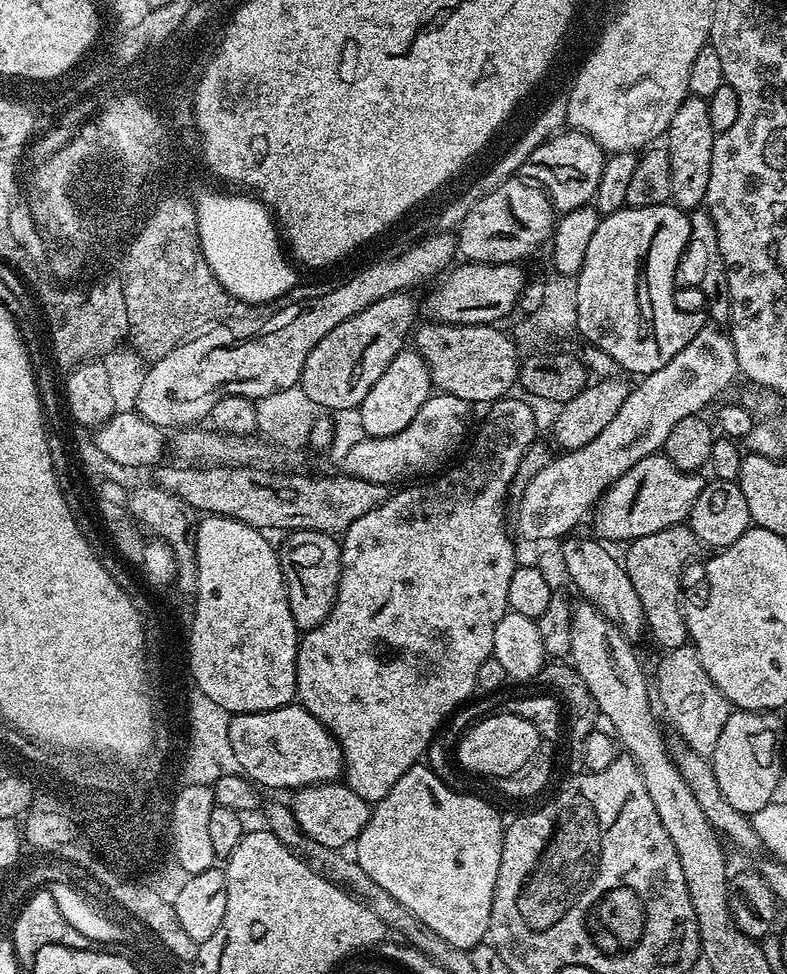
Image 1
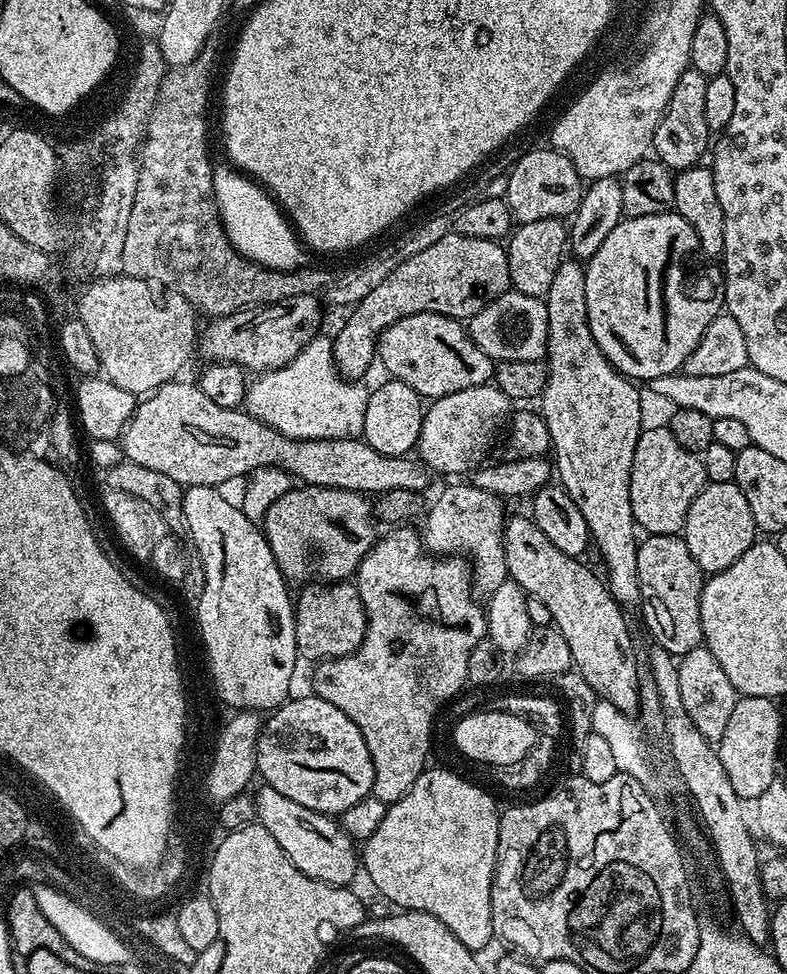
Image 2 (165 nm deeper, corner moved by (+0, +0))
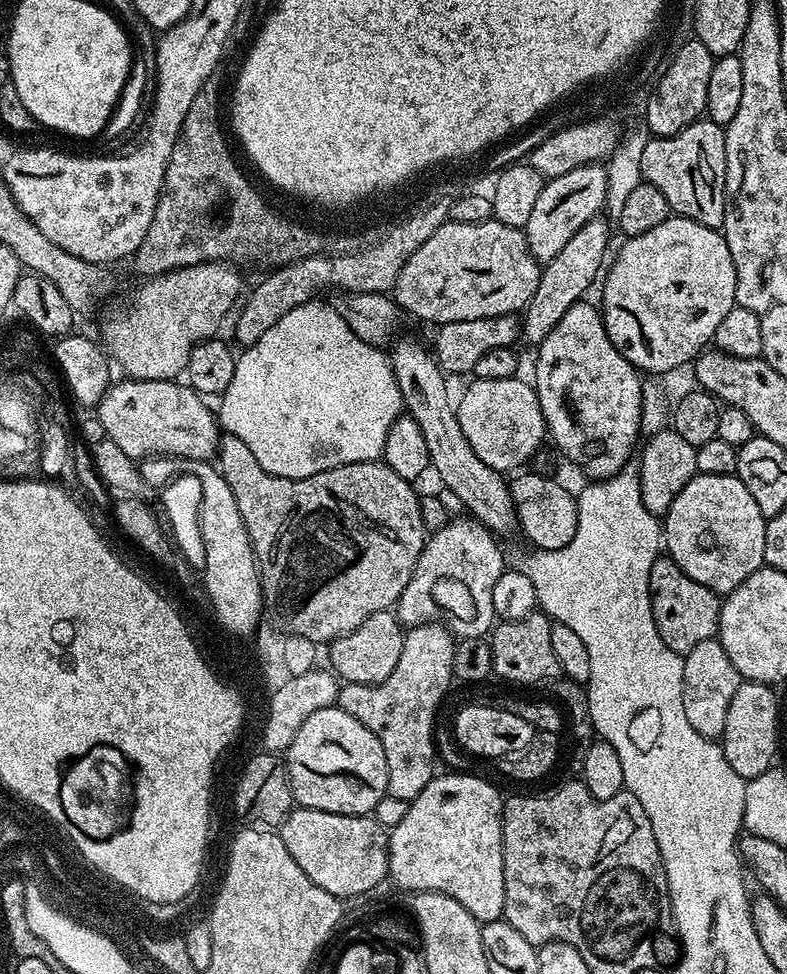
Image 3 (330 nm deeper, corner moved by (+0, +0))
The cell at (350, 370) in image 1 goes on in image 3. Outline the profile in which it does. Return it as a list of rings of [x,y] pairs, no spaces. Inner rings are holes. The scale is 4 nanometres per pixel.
[[[495,218],[482,222],[447,222],[435,230],[402,266],[394,285],[394,299],[405,313],[417,316],[433,326],[491,316],[507,316],[527,308],[540,281],[542,268],[530,254],[523,231],[511,228]]]

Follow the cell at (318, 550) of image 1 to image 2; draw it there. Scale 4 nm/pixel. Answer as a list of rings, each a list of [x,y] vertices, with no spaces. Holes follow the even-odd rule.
[[[324,582],[319,586],[304,586],[294,600],[296,614],[296,655],[311,662],[348,656],[362,646],[368,615],[362,606],[355,583]]]

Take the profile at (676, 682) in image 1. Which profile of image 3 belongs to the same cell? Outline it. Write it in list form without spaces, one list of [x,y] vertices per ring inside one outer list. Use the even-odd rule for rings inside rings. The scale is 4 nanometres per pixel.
[[[713,638],[706,642],[698,642],[694,650],[683,653],[684,658],[684,705],[686,706],[686,719],[690,726],[698,730],[708,740],[723,737],[726,730],[726,714],[730,710],[730,702],[734,694],[738,694],[738,686],[742,677],[730,662],[730,654],[719,642]]]

